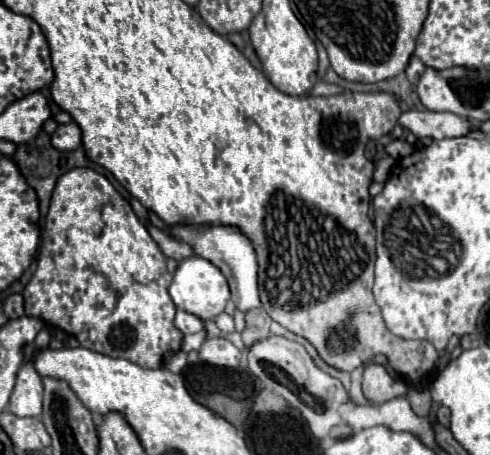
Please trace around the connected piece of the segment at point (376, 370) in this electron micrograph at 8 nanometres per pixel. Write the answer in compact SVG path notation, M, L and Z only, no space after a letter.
M369 364L363 372L363 392L365 396L375 402L383 404L391 398L407 394L407 388L401 380L395 380L385 366L381 364Z

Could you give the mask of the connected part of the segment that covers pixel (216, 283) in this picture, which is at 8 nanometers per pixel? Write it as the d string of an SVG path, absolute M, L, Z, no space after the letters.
M193 254L179 262L179 266L173 274L173 282L169 286L169 296L173 298L177 308L191 312L207 322L225 310L225 304L229 300L229 286L227 286L227 278L223 276L223 272L217 266L213 266L209 260Z

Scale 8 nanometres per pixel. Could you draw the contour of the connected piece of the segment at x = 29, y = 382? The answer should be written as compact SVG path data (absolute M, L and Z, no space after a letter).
M27 360L17 374L9 406L3 412L13 412L17 416L41 416L41 398L41 376L37 374L37 370L33 370L33 362Z

